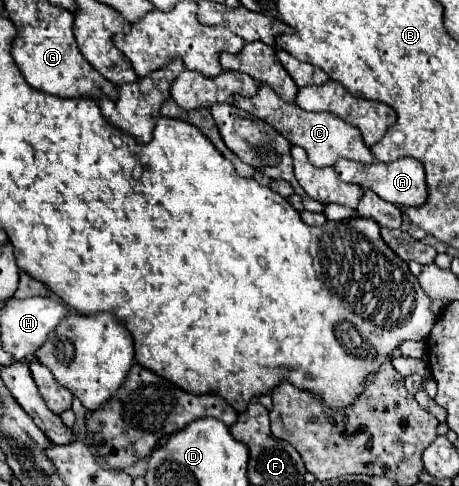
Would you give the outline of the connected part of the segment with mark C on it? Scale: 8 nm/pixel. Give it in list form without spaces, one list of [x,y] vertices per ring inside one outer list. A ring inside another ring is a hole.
[[[260,84],[258,94],[252,98],[234,96],[234,106],[238,106],[240,110],[270,124],[276,132],[284,134],[290,144],[304,148],[310,164],[316,168],[334,166],[336,160],[340,160],[340,158],[348,158],[348,160],[362,162],[362,164],[374,162],[374,156],[372,156],[370,148],[364,144],[358,128],[352,128],[350,124],[346,124],[338,116],[332,116],[330,112],[306,112],[306,110],[298,108],[296,104],[288,104],[266,84]]]

